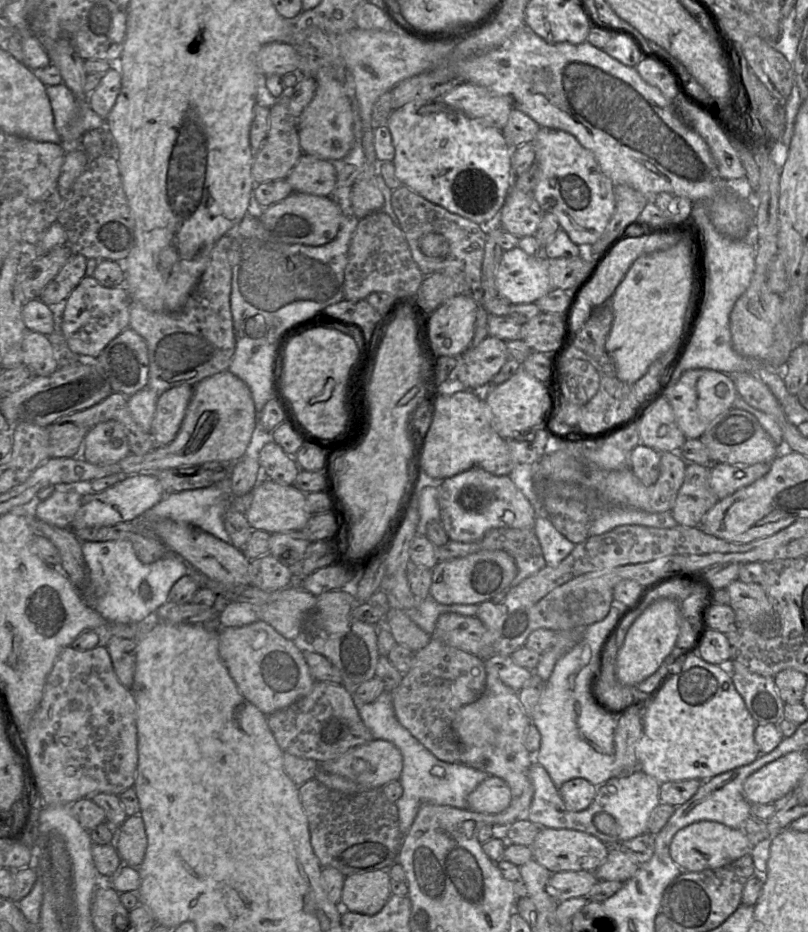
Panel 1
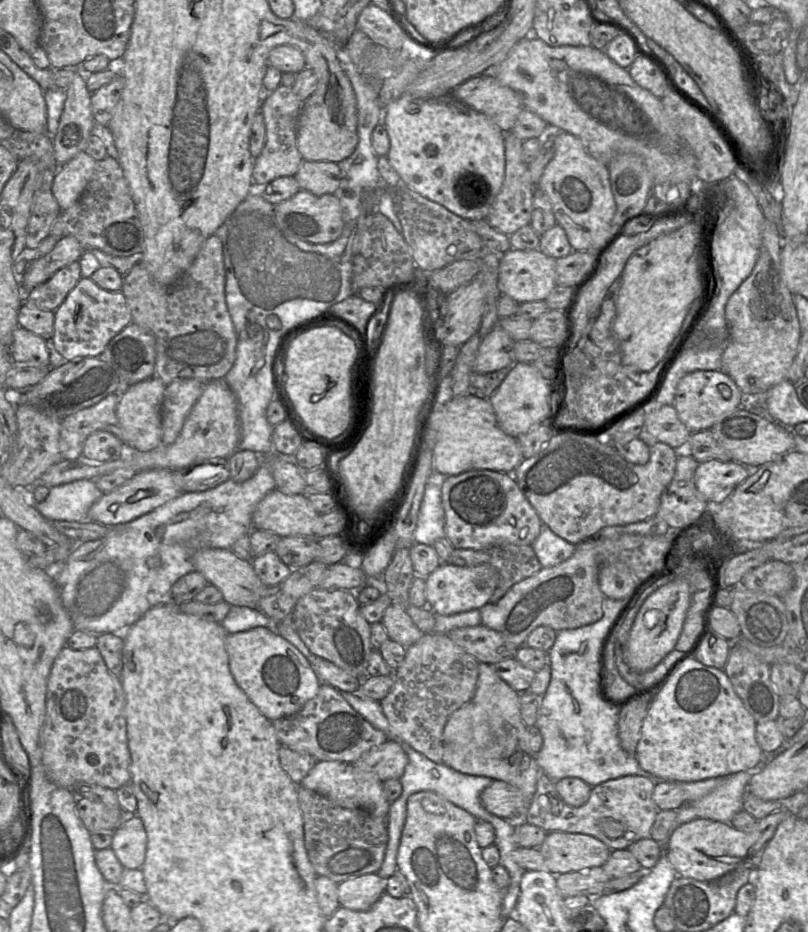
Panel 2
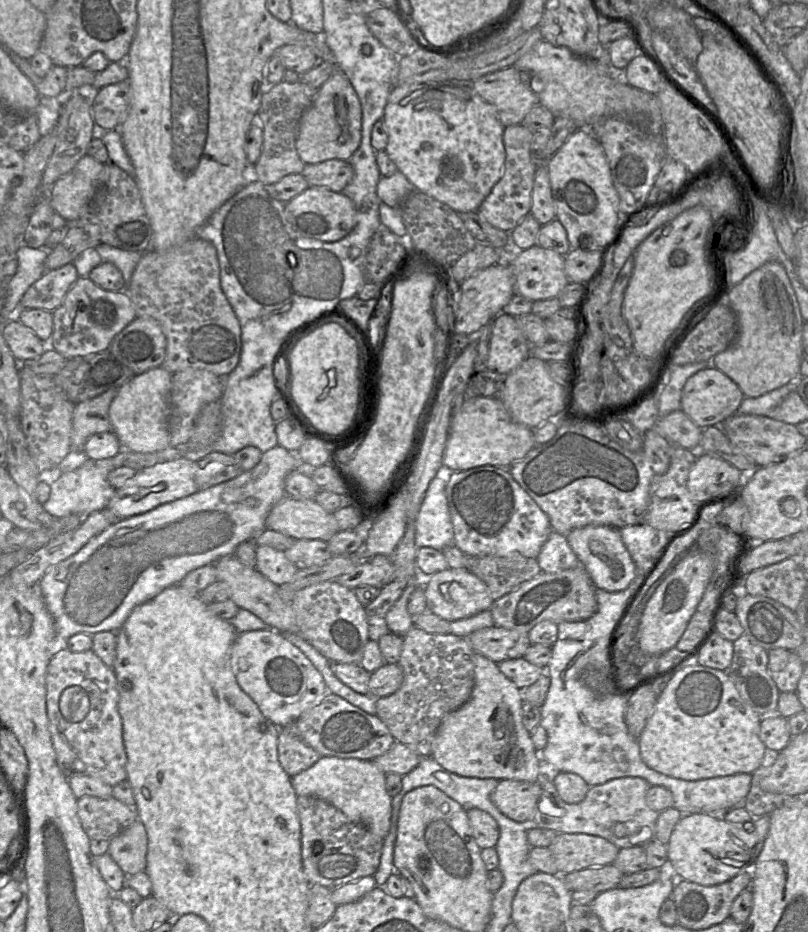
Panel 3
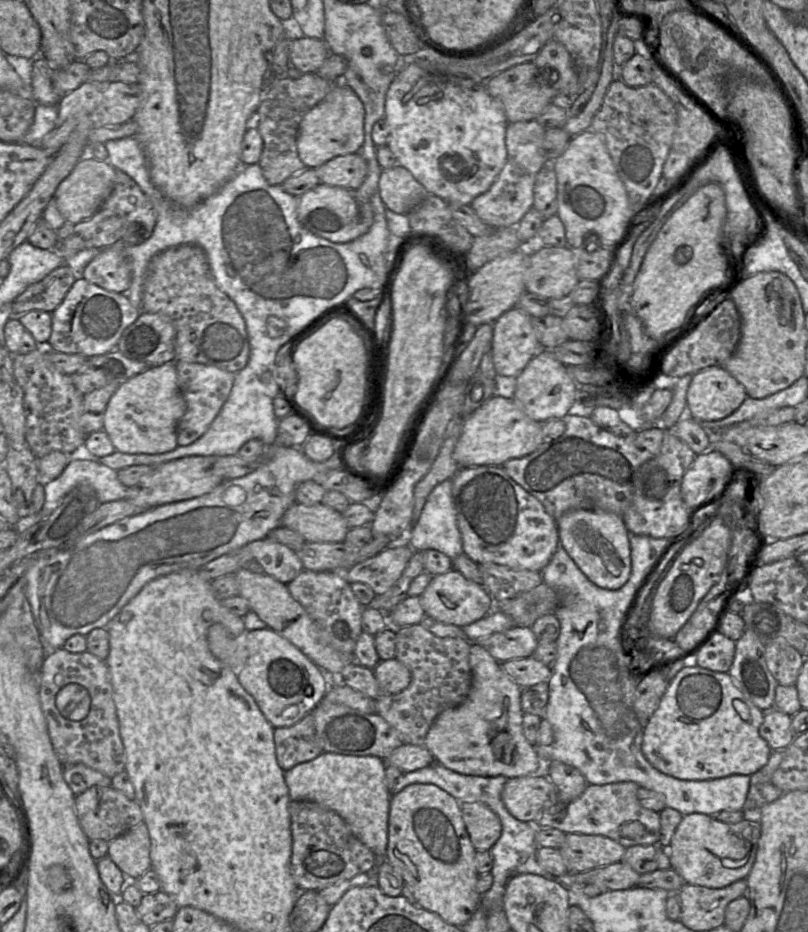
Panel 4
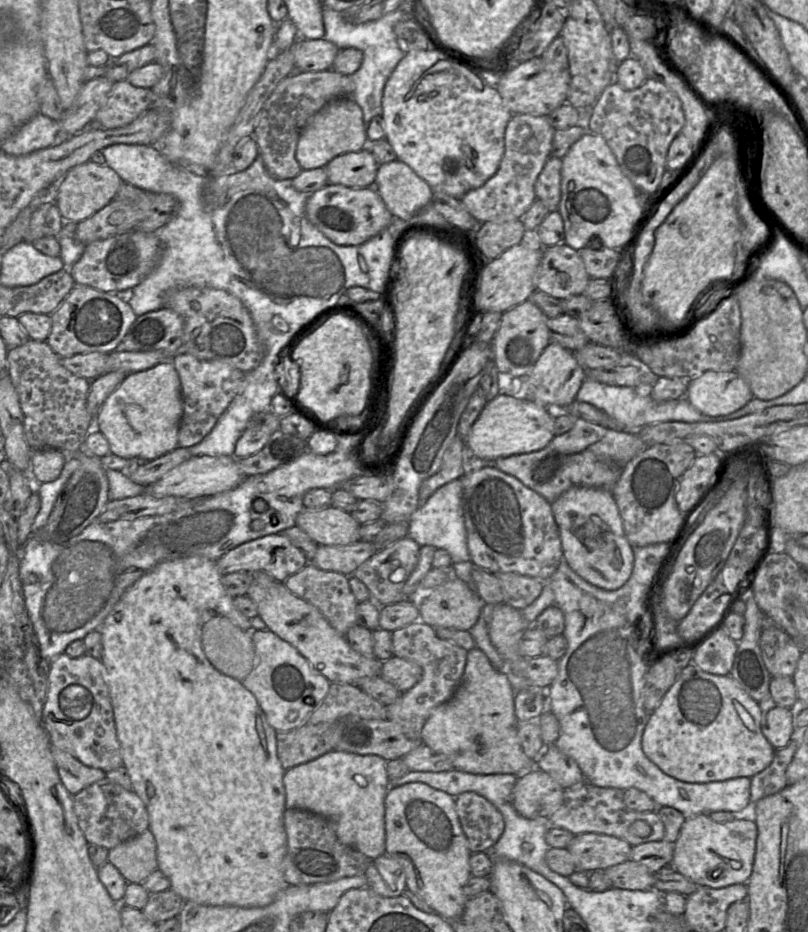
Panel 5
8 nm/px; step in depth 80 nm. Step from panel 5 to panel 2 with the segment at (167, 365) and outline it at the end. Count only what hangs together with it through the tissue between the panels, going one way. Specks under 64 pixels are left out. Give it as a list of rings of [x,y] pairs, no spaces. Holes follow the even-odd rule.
[[[153,376],[123,389],[116,415],[128,435],[129,446],[145,452],[163,444],[161,406],[166,387],[159,378]]]

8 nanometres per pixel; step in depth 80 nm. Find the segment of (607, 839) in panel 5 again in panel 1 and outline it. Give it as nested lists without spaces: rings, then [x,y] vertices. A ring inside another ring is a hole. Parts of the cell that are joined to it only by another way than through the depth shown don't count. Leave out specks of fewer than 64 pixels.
[[[541,828],[530,846],[533,860],[551,873],[564,871],[595,871],[607,858],[609,847],[597,837],[569,829]]]

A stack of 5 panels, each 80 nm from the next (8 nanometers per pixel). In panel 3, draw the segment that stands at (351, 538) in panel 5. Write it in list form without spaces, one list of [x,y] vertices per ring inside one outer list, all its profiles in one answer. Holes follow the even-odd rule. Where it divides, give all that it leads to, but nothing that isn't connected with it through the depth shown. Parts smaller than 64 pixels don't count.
[[[286,496],[277,503],[266,519],[266,528],[295,540],[329,541],[339,532],[337,521],[315,500],[297,500]]]

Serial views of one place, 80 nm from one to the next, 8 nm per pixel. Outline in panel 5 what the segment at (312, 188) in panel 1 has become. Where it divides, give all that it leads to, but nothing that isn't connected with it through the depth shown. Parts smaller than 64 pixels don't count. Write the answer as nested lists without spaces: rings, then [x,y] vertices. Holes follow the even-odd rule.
[[[364,148],[339,155],[324,168],[330,184],[351,188],[374,188],[379,163],[371,150]]]

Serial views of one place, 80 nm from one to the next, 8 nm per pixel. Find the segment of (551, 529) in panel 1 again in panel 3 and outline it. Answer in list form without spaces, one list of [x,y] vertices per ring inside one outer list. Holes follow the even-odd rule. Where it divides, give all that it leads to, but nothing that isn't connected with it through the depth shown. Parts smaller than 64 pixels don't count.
[[[551,531],[537,557],[544,573],[555,573],[577,567],[581,563],[569,546],[565,536]]]

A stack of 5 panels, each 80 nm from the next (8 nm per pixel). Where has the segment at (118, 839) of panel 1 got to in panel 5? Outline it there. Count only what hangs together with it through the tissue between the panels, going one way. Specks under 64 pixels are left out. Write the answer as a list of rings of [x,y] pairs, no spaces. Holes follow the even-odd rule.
[[[147,829],[137,836],[108,850],[108,861],[112,863],[127,883],[142,883],[158,868],[156,841]]]

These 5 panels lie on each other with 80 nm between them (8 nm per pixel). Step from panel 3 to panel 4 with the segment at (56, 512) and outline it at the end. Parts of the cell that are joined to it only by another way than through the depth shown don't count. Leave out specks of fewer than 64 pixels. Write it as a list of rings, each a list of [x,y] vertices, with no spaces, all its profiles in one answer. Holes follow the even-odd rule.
[[[85,454],[73,455],[65,469],[56,479],[44,485],[45,501],[39,515],[42,519],[47,518],[59,506],[66,494],[82,483],[90,484],[96,491],[100,504],[121,499],[128,499],[128,489],[118,479],[117,471],[98,462],[97,459]]]

